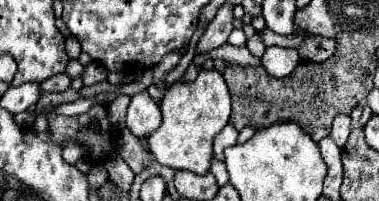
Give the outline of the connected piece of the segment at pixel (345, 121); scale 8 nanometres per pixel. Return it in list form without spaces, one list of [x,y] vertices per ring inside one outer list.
[[[337,115],[333,121],[333,129],[331,129],[331,139],[337,143],[337,147],[345,147],[347,137],[351,133],[351,117],[349,115]]]

